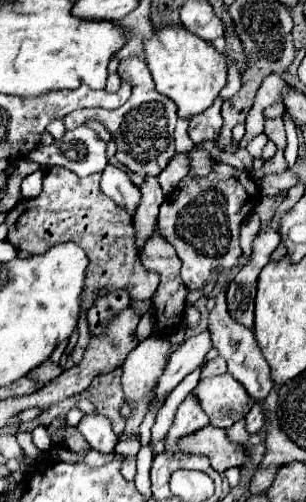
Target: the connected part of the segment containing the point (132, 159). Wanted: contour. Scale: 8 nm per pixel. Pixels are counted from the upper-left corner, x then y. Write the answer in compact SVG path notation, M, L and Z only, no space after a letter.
M128 58L120 62L118 74L122 80L132 84L132 96L124 106L116 110L104 110L104 108L76 110L64 118L64 126L68 130L74 130L82 126L88 118L96 118L104 122L104 126L110 130L110 134L118 144L118 152L116 152L118 162L136 174L158 176L168 164L168 160L174 156L174 124L178 120L176 104L170 98L156 92L150 70L146 68L142 58Z

